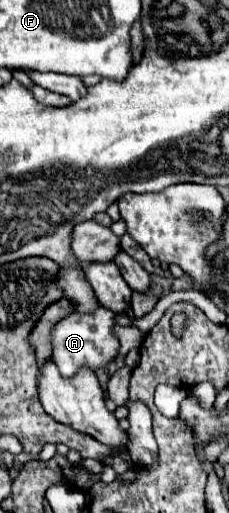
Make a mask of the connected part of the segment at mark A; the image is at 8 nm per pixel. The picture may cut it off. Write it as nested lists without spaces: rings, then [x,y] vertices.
[[[99,306],[93,313],[71,313],[53,327],[49,339],[53,345],[51,359],[63,377],[73,377],[81,367],[89,367],[91,371],[103,369],[117,357],[121,345],[112,329],[114,316],[110,309]]]

